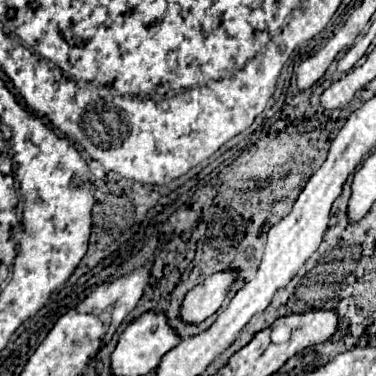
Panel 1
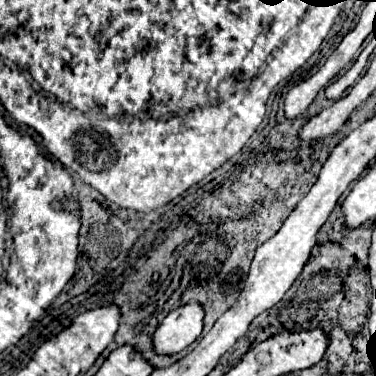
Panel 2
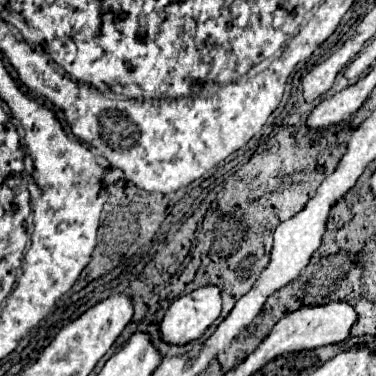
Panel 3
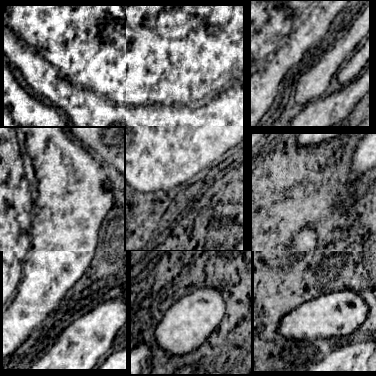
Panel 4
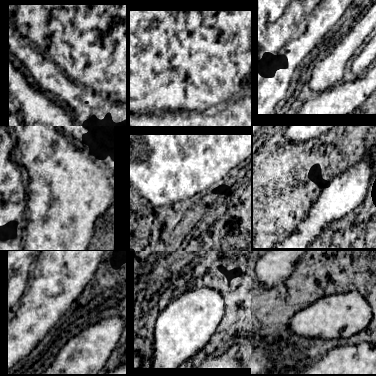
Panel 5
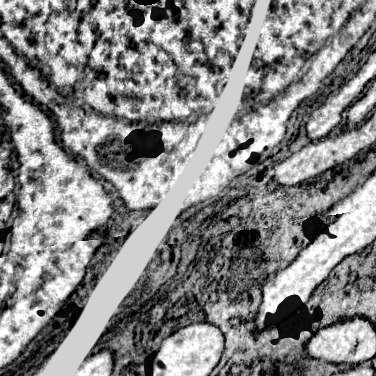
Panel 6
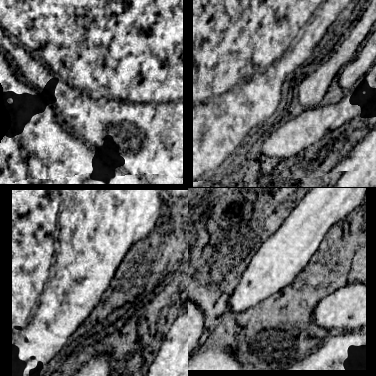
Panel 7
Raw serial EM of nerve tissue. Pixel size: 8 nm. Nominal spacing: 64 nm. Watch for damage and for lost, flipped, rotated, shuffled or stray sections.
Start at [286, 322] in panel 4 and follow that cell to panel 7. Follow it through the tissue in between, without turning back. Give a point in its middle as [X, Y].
[352, 308]

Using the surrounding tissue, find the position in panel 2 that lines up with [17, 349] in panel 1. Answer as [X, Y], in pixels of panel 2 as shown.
[0, 368]

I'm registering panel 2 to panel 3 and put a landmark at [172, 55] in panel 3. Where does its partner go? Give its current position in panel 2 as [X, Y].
[153, 77]

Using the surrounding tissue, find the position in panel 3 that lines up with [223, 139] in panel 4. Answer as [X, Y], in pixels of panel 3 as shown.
[231, 141]

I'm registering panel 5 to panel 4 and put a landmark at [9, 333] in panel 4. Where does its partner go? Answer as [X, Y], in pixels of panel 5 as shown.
[13, 337]

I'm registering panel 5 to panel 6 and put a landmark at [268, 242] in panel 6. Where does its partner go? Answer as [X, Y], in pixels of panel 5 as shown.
[257, 214]

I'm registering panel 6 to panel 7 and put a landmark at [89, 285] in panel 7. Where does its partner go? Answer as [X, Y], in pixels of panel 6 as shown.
[61, 286]

